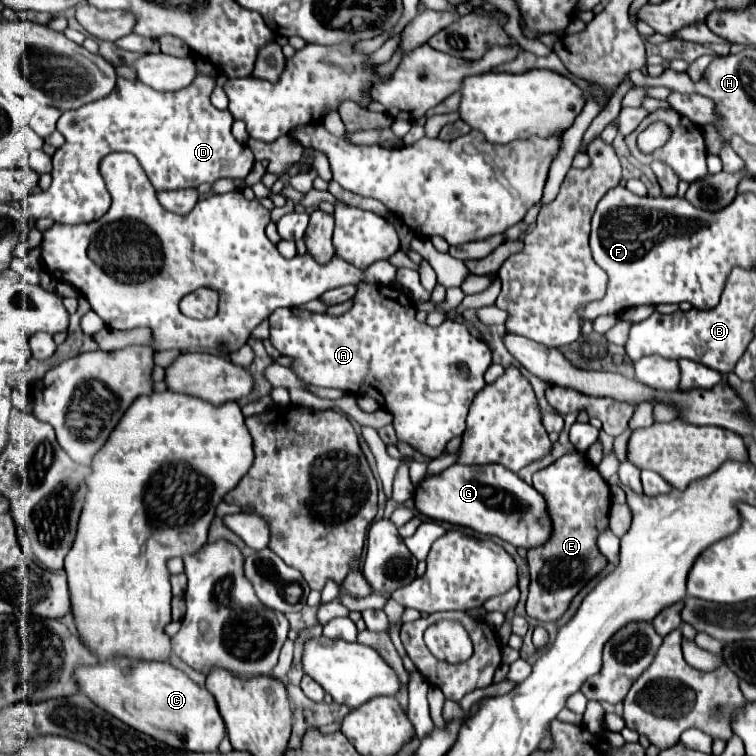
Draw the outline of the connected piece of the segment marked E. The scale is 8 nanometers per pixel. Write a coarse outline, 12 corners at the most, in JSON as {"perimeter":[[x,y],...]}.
{"perimeter":[[577,452],[535,472],[553,532],[527,616],[557,622],[607,566],[611,488]]}

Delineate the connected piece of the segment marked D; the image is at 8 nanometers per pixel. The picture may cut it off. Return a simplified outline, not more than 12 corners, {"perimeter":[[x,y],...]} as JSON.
{"perimeter":[[117,78],[63,112],[33,218],[99,220],[99,162],[131,152],[157,192],[245,178],[253,152],[209,96]]}

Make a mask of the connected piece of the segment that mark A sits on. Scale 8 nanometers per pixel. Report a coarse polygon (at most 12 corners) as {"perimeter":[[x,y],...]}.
{"perimeter":[[357,284],[269,316],[303,382],[377,398],[429,458],[463,434],[487,344]]}

